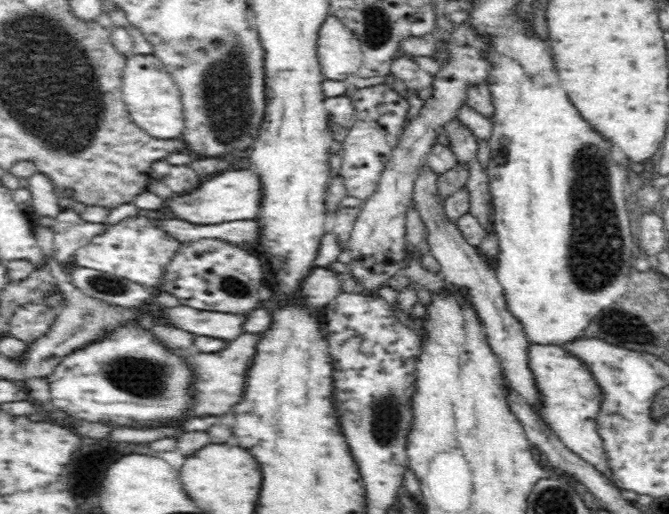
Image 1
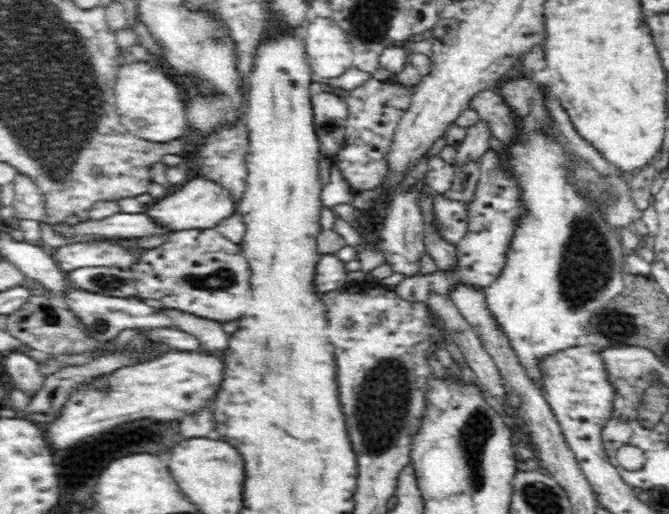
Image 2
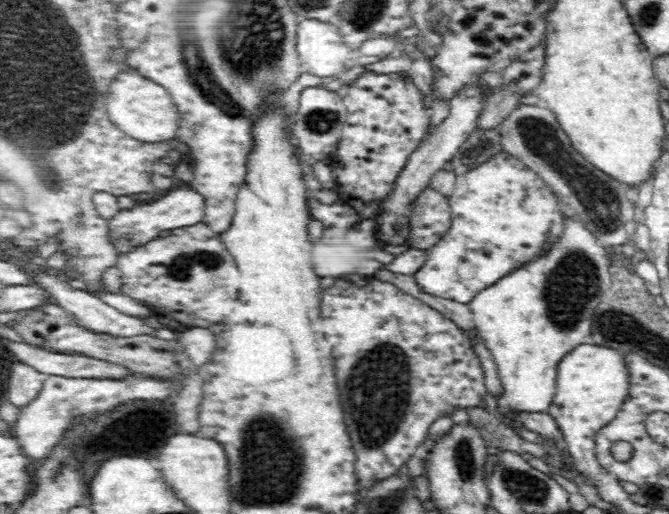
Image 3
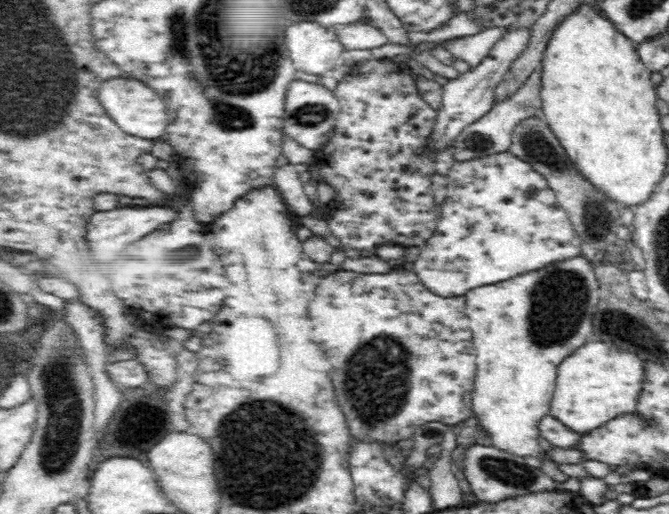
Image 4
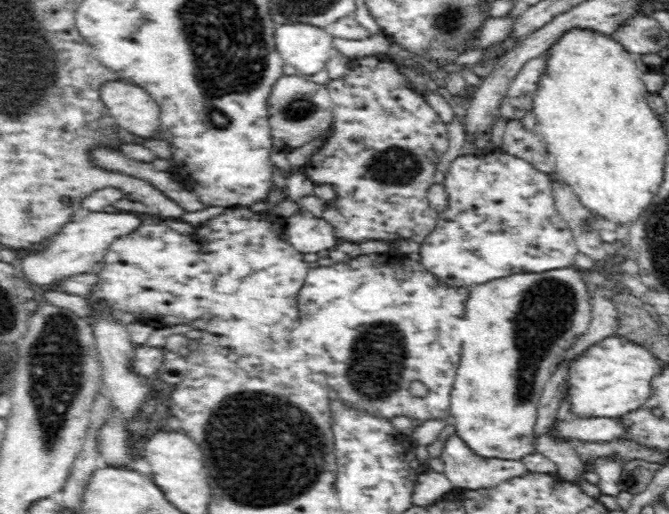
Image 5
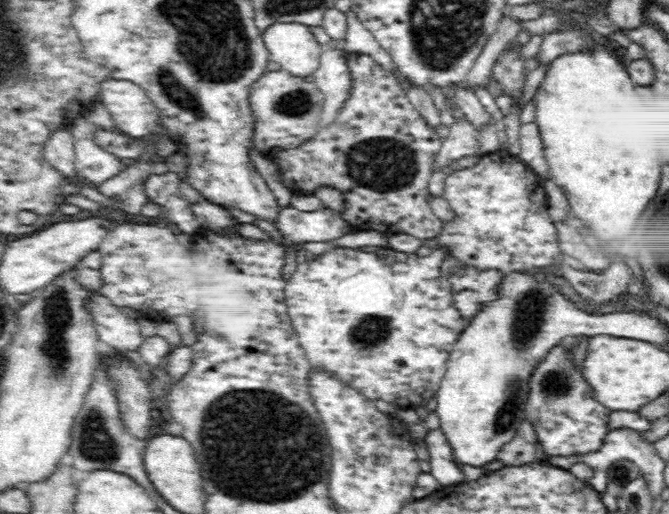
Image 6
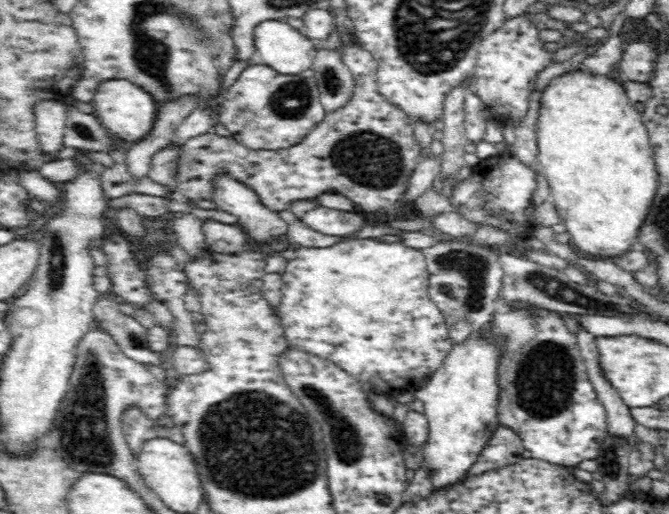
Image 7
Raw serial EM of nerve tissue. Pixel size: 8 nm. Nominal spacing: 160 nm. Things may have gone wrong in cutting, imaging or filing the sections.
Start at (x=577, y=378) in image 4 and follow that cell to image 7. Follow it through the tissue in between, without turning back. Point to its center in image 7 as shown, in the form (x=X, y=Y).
(x=643, y=372)

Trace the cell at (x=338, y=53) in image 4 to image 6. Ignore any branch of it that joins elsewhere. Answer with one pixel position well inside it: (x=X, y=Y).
(x=294, y=47)

